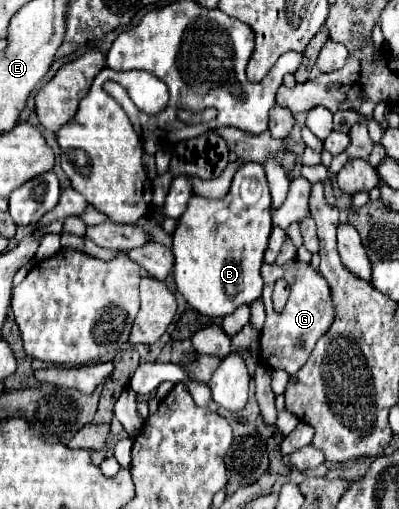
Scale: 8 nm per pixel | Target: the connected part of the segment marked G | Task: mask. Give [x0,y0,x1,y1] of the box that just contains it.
[261,259,335,375]

